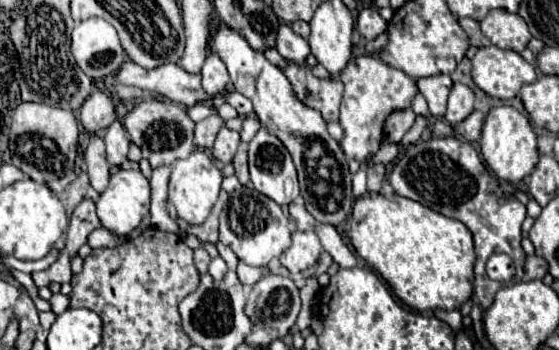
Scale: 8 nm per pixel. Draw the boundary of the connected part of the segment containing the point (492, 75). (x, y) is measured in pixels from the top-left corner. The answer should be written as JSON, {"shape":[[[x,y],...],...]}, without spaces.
{"shape":[[[486,46],[472,58],[472,80],[490,98],[510,100],[524,84],[536,82],[536,78],[534,66],[512,50]]]}

